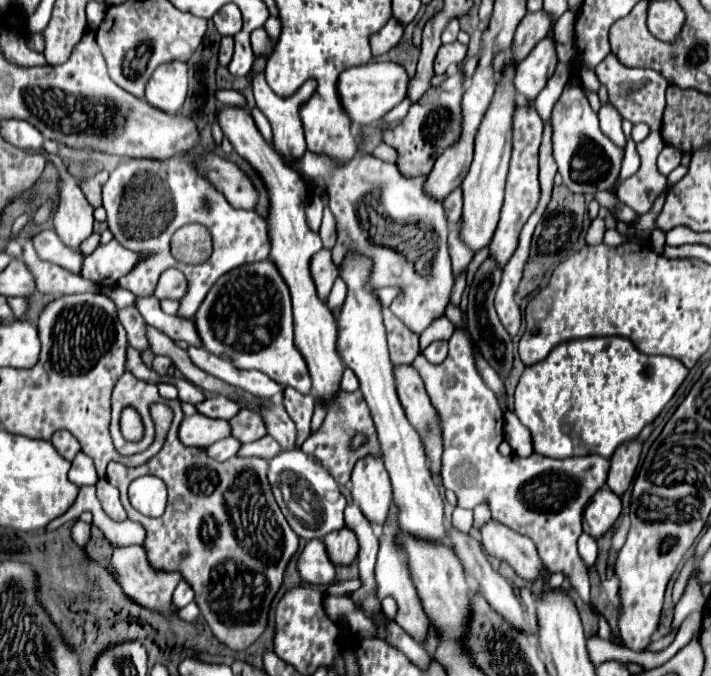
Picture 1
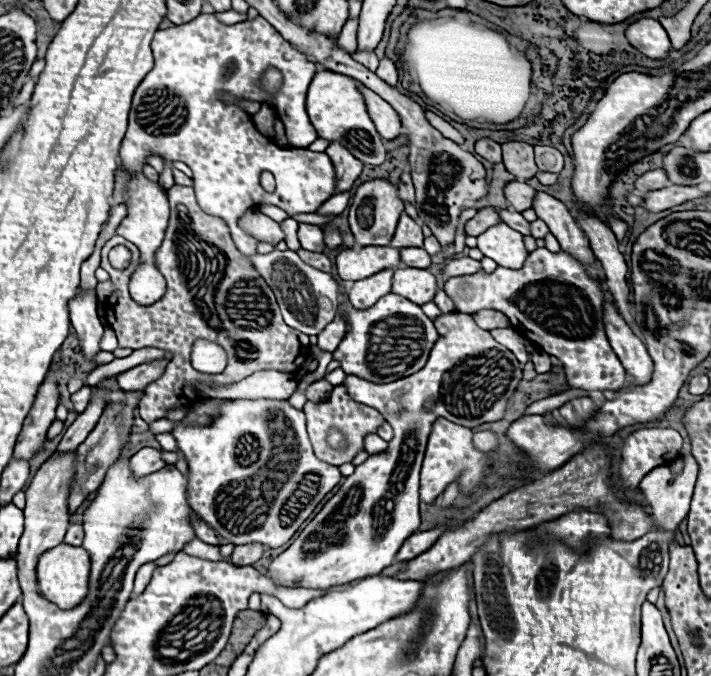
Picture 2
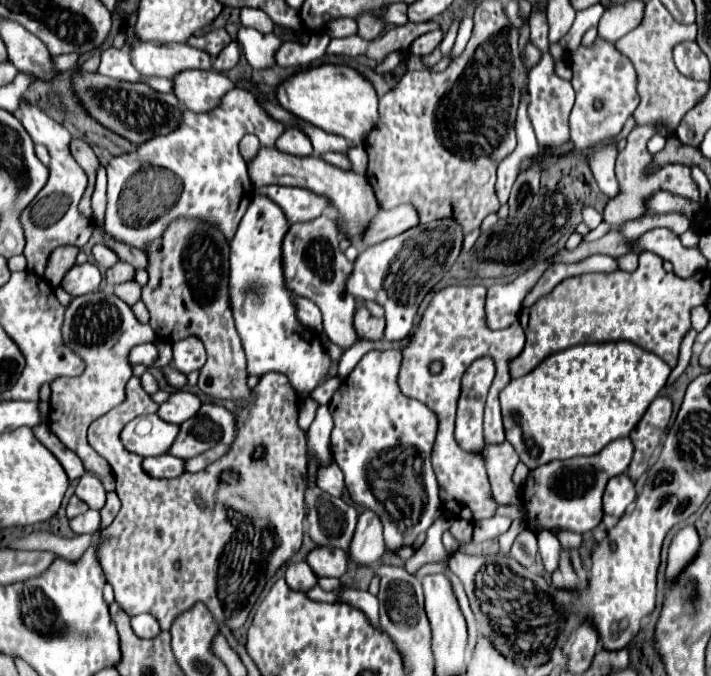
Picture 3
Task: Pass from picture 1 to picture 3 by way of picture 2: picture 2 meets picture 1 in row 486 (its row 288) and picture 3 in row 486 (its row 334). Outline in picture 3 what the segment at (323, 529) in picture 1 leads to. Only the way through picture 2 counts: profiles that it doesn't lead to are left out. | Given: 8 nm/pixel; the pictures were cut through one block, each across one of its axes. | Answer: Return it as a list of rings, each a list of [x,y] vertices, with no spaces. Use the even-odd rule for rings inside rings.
[[[308,478],[308,488],[306,488],[306,502],[310,504],[310,512],[308,512],[308,518],[306,518],[310,538],[318,546],[340,548],[340,550],[346,552],[348,544],[352,540],[352,534],[354,534],[354,528],[356,528],[356,520],[358,520],[358,512],[354,510],[354,506],[350,506],[342,498],[334,498],[334,496],[322,492],[318,486],[312,486],[310,478]]]

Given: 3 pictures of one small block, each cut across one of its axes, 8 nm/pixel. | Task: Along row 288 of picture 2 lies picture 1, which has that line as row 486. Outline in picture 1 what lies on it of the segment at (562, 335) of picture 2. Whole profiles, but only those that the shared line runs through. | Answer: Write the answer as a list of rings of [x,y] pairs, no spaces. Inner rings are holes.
[[[468,328],[456,330],[448,344],[450,352],[442,364],[434,366],[422,354],[412,364],[420,372],[440,418],[444,488],[456,492],[458,506],[462,508],[488,504],[492,520],[528,536],[550,572],[562,572],[578,596],[590,604],[588,568],[576,552],[576,540],[582,534],[586,504],[592,494],[606,484],[610,460],[598,454],[572,456],[566,460],[540,456],[536,452],[528,458],[516,454],[502,456],[498,446],[500,438],[504,438],[504,412],[476,368],[474,352],[478,344],[472,340]]]

